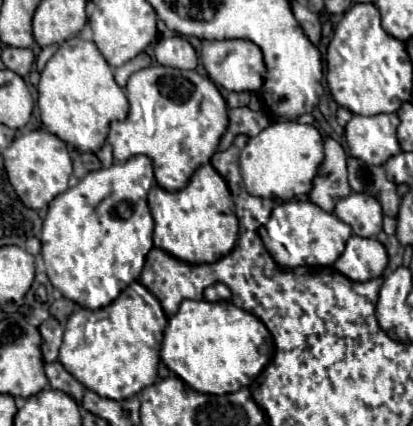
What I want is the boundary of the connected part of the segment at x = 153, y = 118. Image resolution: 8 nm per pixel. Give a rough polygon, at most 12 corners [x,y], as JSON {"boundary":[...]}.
{"boundary":[[197,71],[129,77],[109,125],[117,161],[143,153],[167,191],[209,163],[227,103]]}

